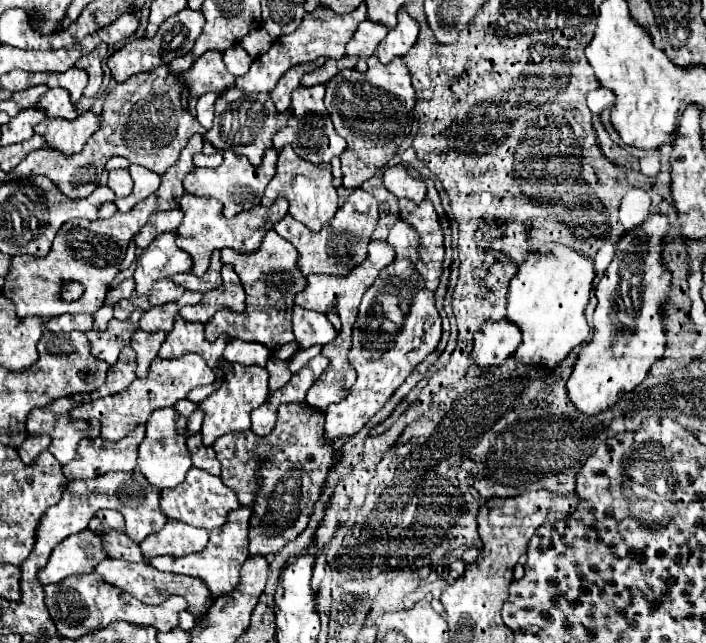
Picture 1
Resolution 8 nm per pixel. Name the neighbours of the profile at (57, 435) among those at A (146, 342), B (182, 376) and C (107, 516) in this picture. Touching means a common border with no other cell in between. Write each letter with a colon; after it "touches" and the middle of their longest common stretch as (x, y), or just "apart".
A: apart
B: touches (74, 417)
C: apart

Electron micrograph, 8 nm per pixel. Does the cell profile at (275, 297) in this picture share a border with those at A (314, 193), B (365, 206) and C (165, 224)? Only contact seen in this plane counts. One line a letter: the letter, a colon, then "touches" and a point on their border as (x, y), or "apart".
A: apart
B: touches (295, 249)
C: apart

